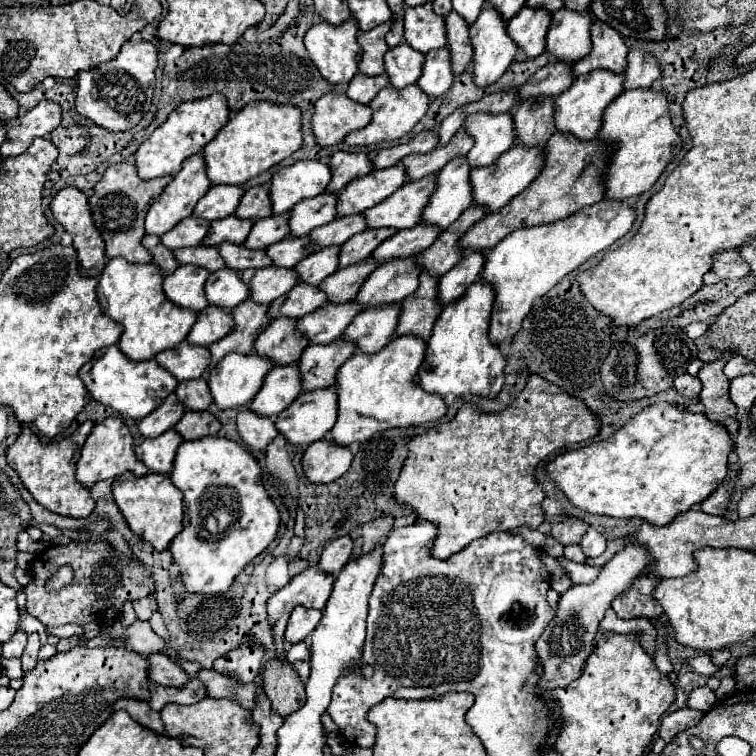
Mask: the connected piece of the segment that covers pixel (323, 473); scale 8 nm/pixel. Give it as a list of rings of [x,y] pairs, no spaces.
[[[330,439],[314,441],[302,459],[306,477],[312,483],[330,483],[350,469],[352,451],[344,445],[334,445]]]

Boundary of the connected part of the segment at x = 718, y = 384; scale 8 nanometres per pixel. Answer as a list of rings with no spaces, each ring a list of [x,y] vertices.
[[[724,353],[722,357],[706,363],[700,371],[698,377],[702,381],[702,391],[700,399],[704,403],[704,413],[718,423],[724,423],[726,417],[736,415],[736,405],[730,401],[728,389],[730,389],[730,379],[724,375],[722,367],[734,357],[734,353]]]

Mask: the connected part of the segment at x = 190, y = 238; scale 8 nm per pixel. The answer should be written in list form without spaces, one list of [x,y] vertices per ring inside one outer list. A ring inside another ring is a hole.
[[[190,215],[190,217],[182,219],[174,229],[164,233],[162,243],[172,251],[180,249],[180,247],[196,247],[202,243],[208,229],[210,229],[210,221]]]

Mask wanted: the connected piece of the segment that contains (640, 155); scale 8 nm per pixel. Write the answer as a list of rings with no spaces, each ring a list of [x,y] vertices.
[[[654,89],[622,91],[606,107],[604,125],[598,137],[604,139],[606,143],[614,141],[614,147],[616,147],[608,163],[604,185],[606,185],[606,197],[618,199],[618,201],[624,201],[648,191],[682,147],[682,139],[670,119],[668,101],[662,91],[654,91]]]

